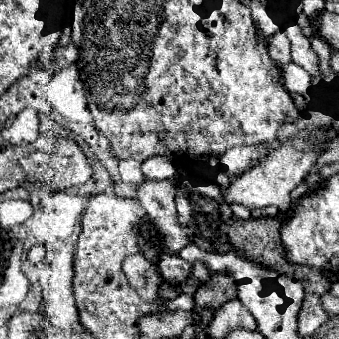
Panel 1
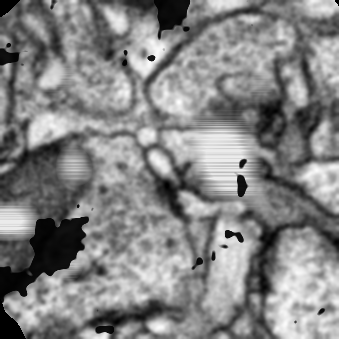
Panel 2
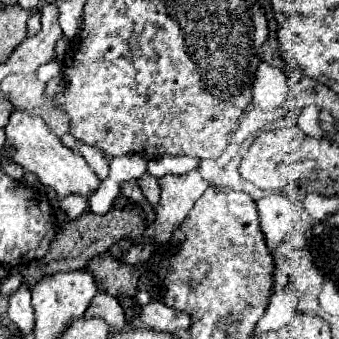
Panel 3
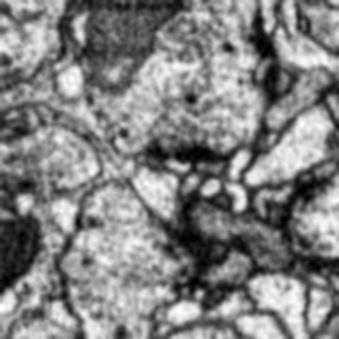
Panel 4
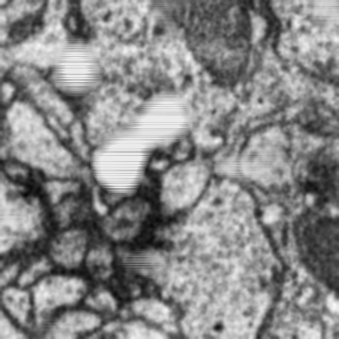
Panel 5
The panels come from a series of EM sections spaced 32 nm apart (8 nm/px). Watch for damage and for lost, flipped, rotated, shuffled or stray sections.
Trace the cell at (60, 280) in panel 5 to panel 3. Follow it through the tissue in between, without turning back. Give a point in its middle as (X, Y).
(57, 300)

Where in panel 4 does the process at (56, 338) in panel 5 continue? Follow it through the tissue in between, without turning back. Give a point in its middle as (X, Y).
(268, 337)

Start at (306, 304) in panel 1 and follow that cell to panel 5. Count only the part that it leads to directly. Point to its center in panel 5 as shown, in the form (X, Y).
(16, 302)

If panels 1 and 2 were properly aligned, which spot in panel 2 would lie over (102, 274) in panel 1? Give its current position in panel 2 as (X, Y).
(218, 55)

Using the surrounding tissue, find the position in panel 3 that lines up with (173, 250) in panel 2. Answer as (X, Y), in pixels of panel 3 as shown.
(99, 129)

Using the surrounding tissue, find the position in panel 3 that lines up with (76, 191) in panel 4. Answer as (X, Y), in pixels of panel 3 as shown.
(262, 191)

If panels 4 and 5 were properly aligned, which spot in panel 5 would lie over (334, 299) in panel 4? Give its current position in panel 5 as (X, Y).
(4, 299)

